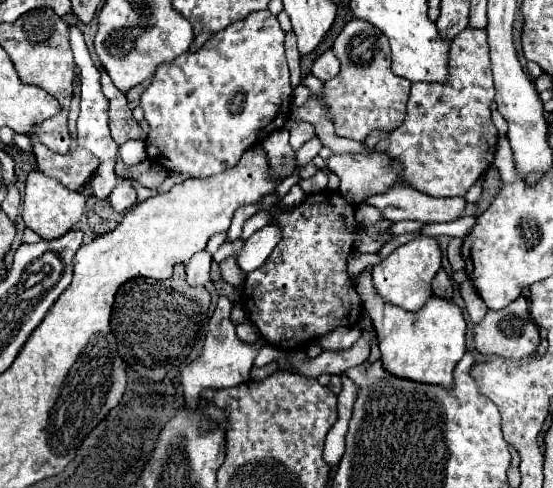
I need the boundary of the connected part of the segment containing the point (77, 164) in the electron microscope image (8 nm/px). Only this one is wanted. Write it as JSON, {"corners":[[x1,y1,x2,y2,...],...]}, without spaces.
{"corners":[[35,137,29,139,37,157,37,167,49,177,59,179,71,191,81,191,97,171,99,161,87,149,73,149,65,155,59,155,41,145]]}

